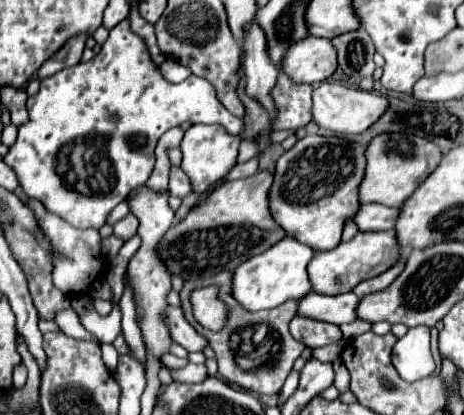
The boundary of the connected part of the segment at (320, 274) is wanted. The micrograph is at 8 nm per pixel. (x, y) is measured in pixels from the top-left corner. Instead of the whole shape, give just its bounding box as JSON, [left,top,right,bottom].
[307,230,401,294]

